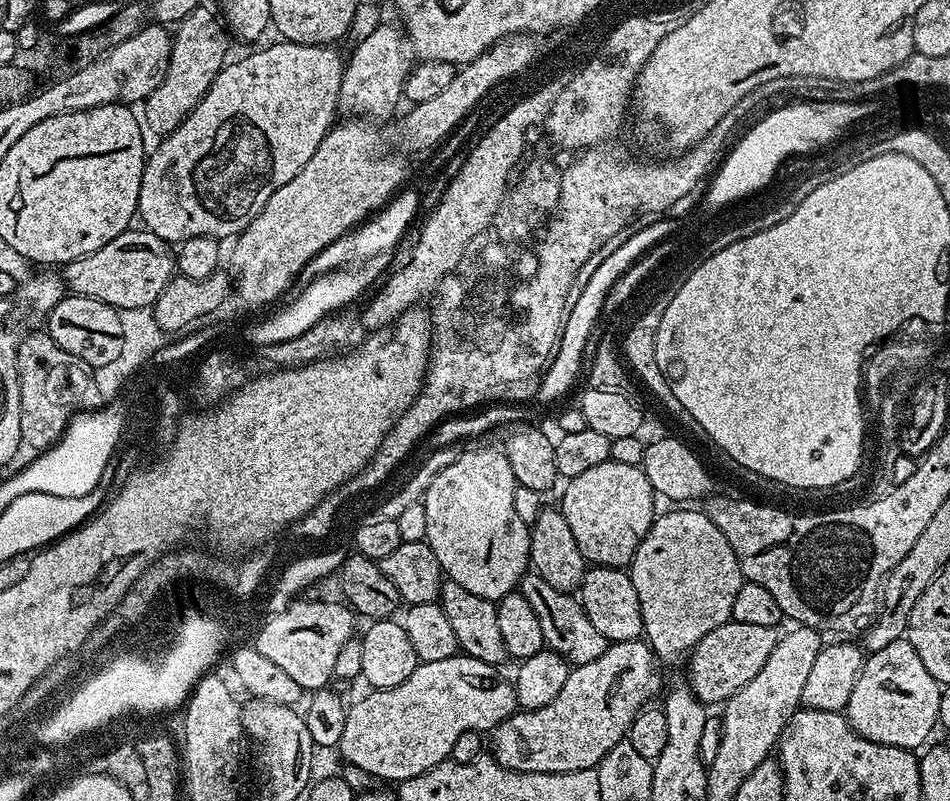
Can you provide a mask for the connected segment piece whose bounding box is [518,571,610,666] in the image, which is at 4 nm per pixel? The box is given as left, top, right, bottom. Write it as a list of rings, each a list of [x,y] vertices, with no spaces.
[[[529,571],[520,579],[518,591],[534,609],[534,614],[542,626],[545,645],[551,651],[556,652],[572,666],[594,662],[594,658],[602,658],[610,641],[596,629],[594,622],[590,622],[586,610],[573,593],[554,590],[554,586],[546,582],[546,578],[542,578],[534,571]]]

